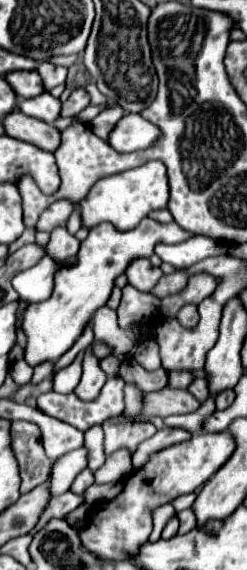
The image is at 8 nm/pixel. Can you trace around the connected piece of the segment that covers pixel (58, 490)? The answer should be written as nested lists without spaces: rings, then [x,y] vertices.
[[[77,448],[73,452],[67,452],[53,464],[53,476],[51,476],[51,496],[61,496],[71,490],[71,480],[87,466],[87,450]]]

